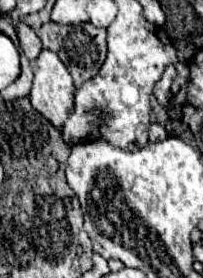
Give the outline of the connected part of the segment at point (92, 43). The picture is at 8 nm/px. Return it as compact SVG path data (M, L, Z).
M53 21L45 23L39 31L39 37L43 41L43 47L55 51L63 65L69 69L75 87L81 87L87 79L95 77L97 71L101 69L105 55L107 55L107 43L105 43L105 29L93 27L91 23L81 23L81 25L57 25Z

